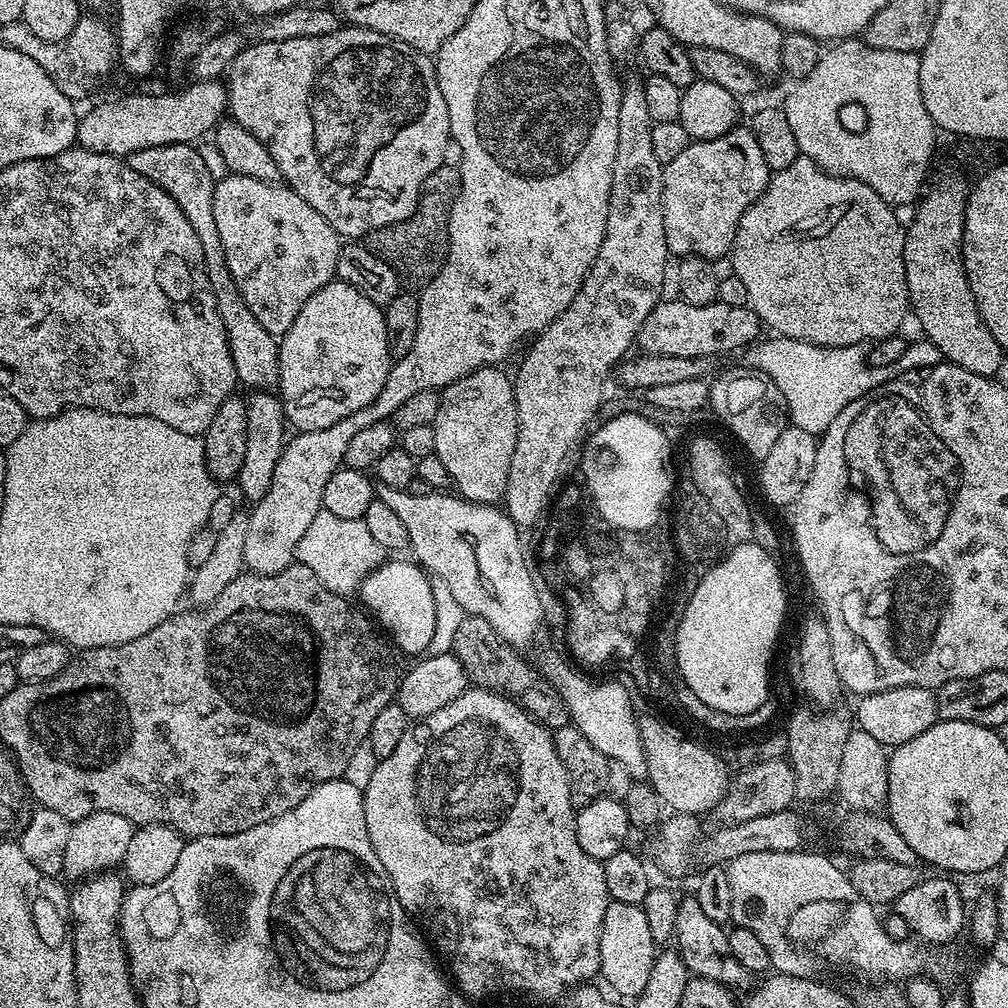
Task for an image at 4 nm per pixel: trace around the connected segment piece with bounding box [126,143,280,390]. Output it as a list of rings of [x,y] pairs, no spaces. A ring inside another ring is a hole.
[[[167,144],[166,146],[147,147],[146,150],[134,151],[126,158],[126,163],[135,173],[142,174],[147,180],[159,185],[165,192],[171,194],[178,206],[186,214],[187,220],[198,235],[199,245],[202,246],[204,269],[207,281],[210,282],[223,328],[227,332],[231,360],[237,381],[246,384],[252,390],[272,390],[279,385],[280,356],[279,345],[269,332],[261,326],[250,308],[242,298],[241,292],[230,274],[226,262],[225,247],[222,246],[221,234],[213,214],[213,194],[216,181],[206,168],[199,149],[192,144]]]

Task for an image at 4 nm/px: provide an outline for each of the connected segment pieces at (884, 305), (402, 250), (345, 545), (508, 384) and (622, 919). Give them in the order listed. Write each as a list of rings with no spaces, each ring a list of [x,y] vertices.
[[[800,156],[786,170],[772,172],[767,188],[763,194],[742,214],[742,222],[736,231],[736,241],[732,244],[730,261],[731,271],[746,285],[748,302],[753,312],[760,318],[761,325],[773,328],[773,333],[788,336],[792,340],[801,340],[807,344],[817,344],[823,348],[845,348],[851,344],[863,345],[864,340],[875,342],[884,340],[887,336],[897,335],[901,331],[900,323],[904,315],[909,315],[910,301],[908,298],[908,283],[904,273],[904,234],[902,220],[895,216],[893,205],[887,204],[870,186],[847,176],[834,176],[824,168],[820,168],[810,158]]]
[[[451,162],[442,163],[438,170],[434,170],[434,174],[430,174],[430,178],[426,178],[420,201],[410,218],[368,233],[366,246],[370,254],[374,254],[374,258],[382,258],[382,262],[394,270],[405,289],[424,288],[444,267],[448,259],[448,227],[459,193],[459,167]]]
[[[323,510],[316,515],[314,522],[310,522],[310,530],[302,534],[302,540],[304,548],[296,547],[295,559],[310,566],[310,570],[318,574],[322,586],[342,597],[347,597],[348,592],[355,593],[365,578],[386,560],[384,548],[378,546],[370,530],[364,532],[364,528],[360,528],[360,520],[338,518]]]
[[[496,366],[480,368],[446,385],[440,392],[438,414],[431,423],[436,447],[434,454],[442,458],[449,481],[454,488],[456,484],[455,491],[474,504],[495,505],[503,497],[504,487],[508,485],[510,462],[516,449],[516,393],[513,381],[509,377],[507,380],[500,371]]]
[[[609,902],[602,918],[602,930],[600,931],[600,970],[599,975],[617,992],[615,995],[630,996],[636,998],[646,986],[646,980],[650,977],[653,960],[658,953],[658,946],[652,940],[650,925],[646,922],[646,914],[639,904],[627,904],[626,902]]]

